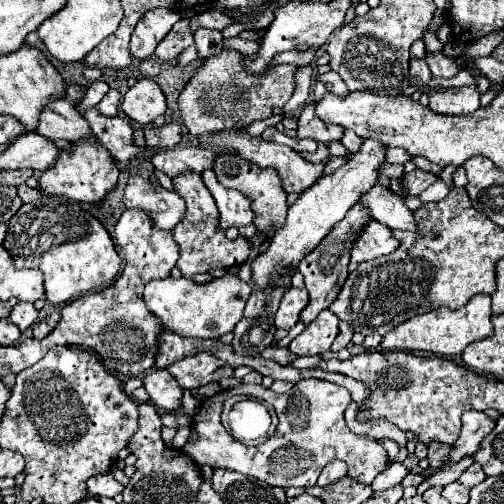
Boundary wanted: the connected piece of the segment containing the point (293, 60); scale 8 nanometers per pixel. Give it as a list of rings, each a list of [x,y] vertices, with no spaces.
[[[308,49],[305,52],[298,52],[296,50],[283,52],[273,58],[271,67],[279,64],[294,64],[298,67],[305,66],[312,62],[316,53],[312,49]]]

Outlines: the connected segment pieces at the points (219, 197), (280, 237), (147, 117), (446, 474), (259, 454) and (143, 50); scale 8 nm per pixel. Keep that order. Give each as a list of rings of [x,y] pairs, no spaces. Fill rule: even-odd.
[[[205,171],[203,175],[203,183],[205,187],[211,191],[217,207],[219,207],[219,227],[227,229],[231,225],[235,227],[245,227],[253,221],[253,211],[251,211],[251,203],[245,195],[241,195],[237,189],[227,189],[223,187],[217,177],[213,175],[213,171]]]
[[[363,139],[361,149],[351,157],[347,165],[337,169],[331,175],[321,177],[309,191],[303,191],[299,199],[289,207],[289,215],[285,225],[273,235],[271,245],[265,253],[259,253],[257,259],[251,263],[251,287],[269,287],[273,279],[285,267],[297,267],[299,261],[309,255],[321,239],[333,229],[337,221],[345,217],[345,213],[359,201],[363,191],[369,191],[373,183],[377,183],[377,167],[385,161],[385,147],[373,139]]]
[[[141,79],[123,97],[123,111],[139,125],[149,125],[157,117],[165,115],[167,103],[161,87],[151,79]]]
[[[465,457],[455,465],[446,467],[445,470],[435,473],[435,475],[423,481],[417,487],[417,495],[423,495],[423,491],[427,491],[429,487],[435,485],[444,487],[445,485],[456,481],[459,476],[473,463],[474,460],[472,457]]]
[[[303,379],[295,383],[293,391],[287,395],[275,395],[263,385],[239,385],[229,391],[219,391],[217,395],[205,399],[193,417],[193,431],[197,433],[195,441],[187,441],[181,451],[189,455],[197,465],[209,465],[213,469],[229,469],[249,477],[257,477],[273,487],[313,487],[321,469],[331,459],[341,459],[349,467],[349,477],[371,485],[373,479],[383,473],[389,465],[385,447],[377,439],[355,435],[343,419],[343,411],[351,403],[351,393],[345,387],[339,387],[329,381]],[[235,393],[245,393],[255,399],[263,399],[273,405],[279,425],[271,439],[257,447],[245,447],[233,439],[221,425],[221,407],[223,401]]]
[[[151,9],[143,15],[131,35],[131,55],[137,59],[147,59],[153,55],[161,39],[171,31],[171,27],[181,19],[181,13],[169,9]]]

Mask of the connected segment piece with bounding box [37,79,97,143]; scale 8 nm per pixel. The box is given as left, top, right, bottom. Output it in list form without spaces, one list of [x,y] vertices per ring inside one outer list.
[[[67,79],[67,95],[49,103],[41,111],[37,133],[49,139],[63,139],[69,143],[97,143],[97,137],[89,129],[87,119],[75,109],[75,101],[85,93],[85,87],[77,85],[75,81]]]

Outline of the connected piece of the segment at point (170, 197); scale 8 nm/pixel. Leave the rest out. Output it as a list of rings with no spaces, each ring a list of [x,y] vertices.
[[[131,177],[125,187],[125,207],[149,211],[159,229],[173,229],[185,215],[185,203],[175,191],[153,189],[147,179]]]

